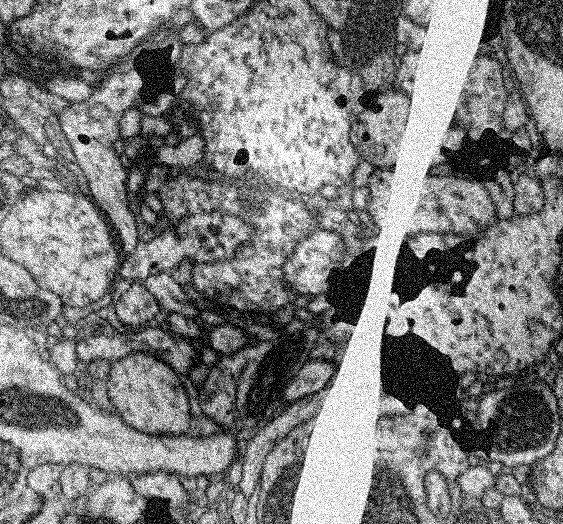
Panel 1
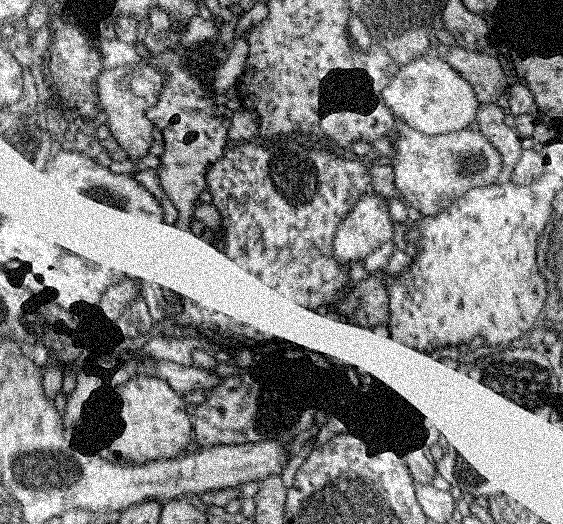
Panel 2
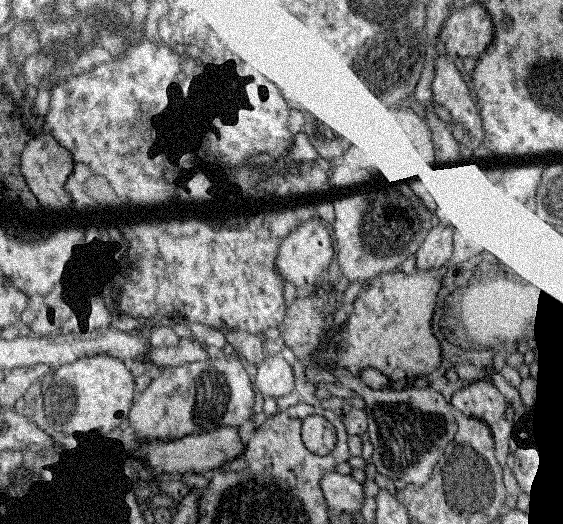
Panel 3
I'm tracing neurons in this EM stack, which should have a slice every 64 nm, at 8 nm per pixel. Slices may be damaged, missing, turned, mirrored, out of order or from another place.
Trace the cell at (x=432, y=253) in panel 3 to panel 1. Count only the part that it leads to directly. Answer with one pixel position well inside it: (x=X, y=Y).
(x=530, y=199)

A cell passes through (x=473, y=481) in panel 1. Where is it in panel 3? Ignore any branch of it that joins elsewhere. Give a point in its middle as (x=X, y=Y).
(x=341, y=493)

